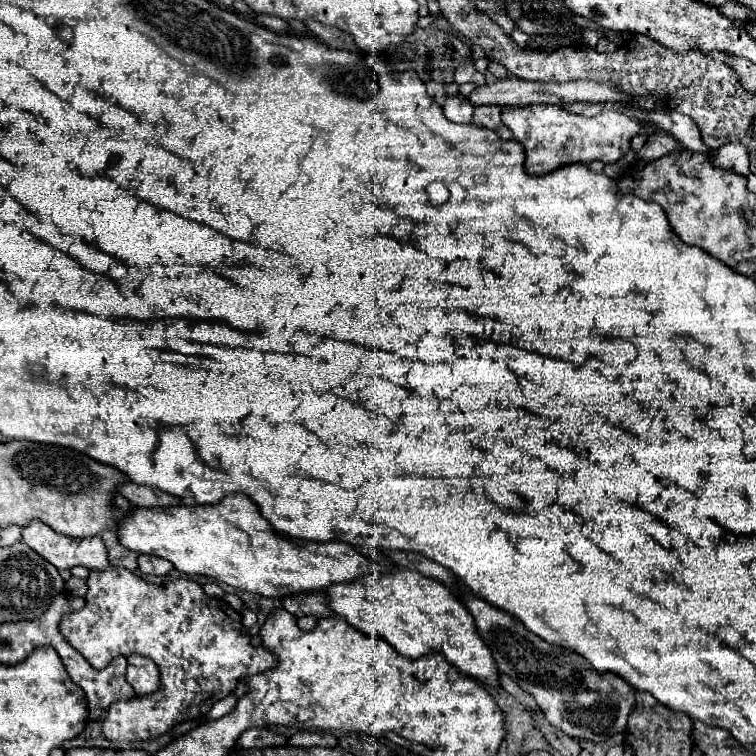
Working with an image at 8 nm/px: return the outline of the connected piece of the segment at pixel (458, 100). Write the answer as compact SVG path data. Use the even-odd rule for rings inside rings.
M450 96L450 98L446 98L444 116L450 122L466 124L466 122L470 122L472 112L474 112L474 106L470 102L466 102L466 98L462 98L462 96Z

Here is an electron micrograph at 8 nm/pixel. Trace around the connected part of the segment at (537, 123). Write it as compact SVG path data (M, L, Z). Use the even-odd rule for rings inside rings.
M532 104L532 106L506 106L502 108L502 122L512 130L514 138L526 148L526 172L534 176L548 174L562 164L600 160L604 164L616 162L630 150L630 138L642 128L640 122L604 108L596 118L584 118L564 110L560 104Z

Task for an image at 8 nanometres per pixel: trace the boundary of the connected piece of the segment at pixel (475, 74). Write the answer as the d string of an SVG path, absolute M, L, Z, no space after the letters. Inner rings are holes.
M466 60L464 64L460 64L460 68L456 68L456 76L454 80L458 84L464 84L464 82L476 82L476 84L484 84L484 74L480 74L476 68L474 68L474 62L472 60Z

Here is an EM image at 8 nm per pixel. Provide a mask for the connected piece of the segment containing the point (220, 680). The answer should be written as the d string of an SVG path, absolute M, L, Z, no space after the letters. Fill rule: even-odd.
M106 568L90 570L86 606L78 612L70 612L60 622L62 636L94 666L104 668L116 656L146 656L160 670L160 692L156 696L135 695L130 700L119 700L108 708L104 720L104 736L112 740L148 740L168 732L172 726L200 718L212 704L234 692L236 684L248 674L256 674L276 666L276 658L264 648L250 646L250 634L240 622L240 614L222 598L208 598L200 584L180 578L164 588L142 580L126 568Z

